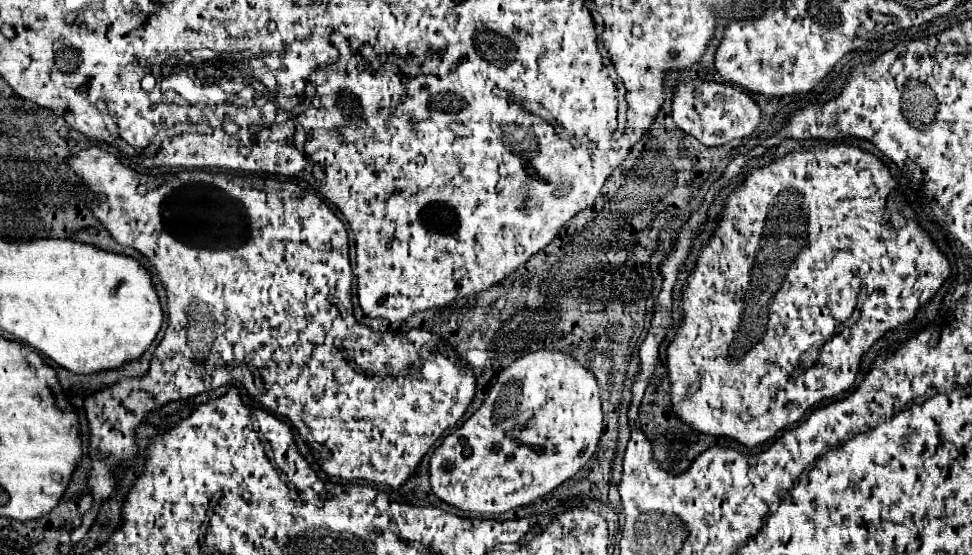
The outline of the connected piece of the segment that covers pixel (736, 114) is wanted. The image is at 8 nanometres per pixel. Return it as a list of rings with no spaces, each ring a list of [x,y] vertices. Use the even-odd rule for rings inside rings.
[[[690,80],[678,86],[672,102],[672,118],[678,128],[694,136],[704,146],[722,146],[730,140],[742,140],[752,136],[762,124],[760,106],[738,86],[726,86],[706,80]]]

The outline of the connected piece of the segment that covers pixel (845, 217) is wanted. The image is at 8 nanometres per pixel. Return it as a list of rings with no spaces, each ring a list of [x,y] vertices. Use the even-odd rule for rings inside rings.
[[[822,144],[822,148],[812,146],[808,150],[796,150],[792,154],[786,154],[782,160],[772,162],[766,168],[748,172],[746,182],[740,188],[736,188],[736,192],[728,198],[726,208],[722,212],[722,220],[714,236],[702,248],[696,270],[694,274],[690,274],[688,284],[684,286],[684,298],[682,298],[684,322],[666,350],[668,354],[666,364],[670,372],[670,384],[672,384],[672,406],[674,412],[686,424],[696,428],[698,432],[734,438],[736,442],[748,448],[764,444],[786,426],[796,424],[806,414],[806,410],[810,410],[820,400],[838,396],[844,390],[848,390],[856,380],[862,354],[888,330],[896,328],[898,324],[910,322],[918,306],[922,306],[938,292],[938,288],[950,274],[950,264],[938,252],[934,242],[930,242],[928,234],[916,224],[914,218],[908,220],[902,230],[890,228],[886,202],[890,198],[892,188],[894,188],[894,178],[876,156],[846,144],[840,146]],[[854,312],[858,312],[856,320],[852,320]]]

